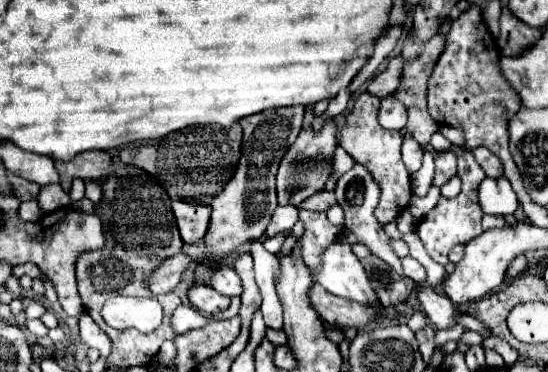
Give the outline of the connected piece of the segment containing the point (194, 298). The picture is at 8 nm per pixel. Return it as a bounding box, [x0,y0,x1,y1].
[188,285,230,315]

